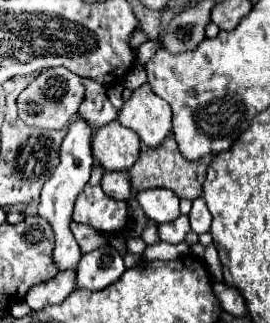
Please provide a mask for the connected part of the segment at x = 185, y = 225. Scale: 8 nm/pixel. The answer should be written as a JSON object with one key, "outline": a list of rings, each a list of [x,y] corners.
{"outline":[[[180,215],[172,223],[158,225],[158,235],[166,243],[182,243],[184,237],[188,235],[188,231],[190,231],[190,219],[188,219],[188,215]]]}

